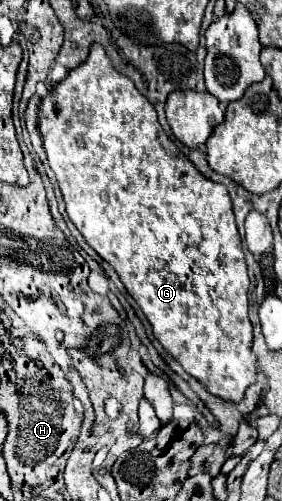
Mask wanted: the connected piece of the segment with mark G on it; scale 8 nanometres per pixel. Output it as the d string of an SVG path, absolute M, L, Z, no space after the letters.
M94 43L90 49L88 59L78 67L72 69L64 81L60 81L40 103L40 119L38 119L38 129L42 133L44 145L46 145L46 155L48 163L56 175L58 187L62 191L62 197L66 201L66 213L70 221L76 225L76 229L84 235L86 243L104 259L108 261L114 271L118 273L120 281L124 283L126 291L134 297L134 301L140 305L144 311L146 319L152 325L154 337L160 341L160 345L188 371L194 379L198 379L212 395L240 403L244 397L244 391L256 383L256 359L252 355L252 323L248 319L248 271L246 271L246 261L242 253L242 241L238 235L238 227L234 221L232 213L232 201L224 185L214 183L206 179L190 161L188 157L168 139L164 129L160 127L156 119L156 111L152 109L150 101L138 93L134 83L118 73L110 59L104 53L104 47L100 43Z

